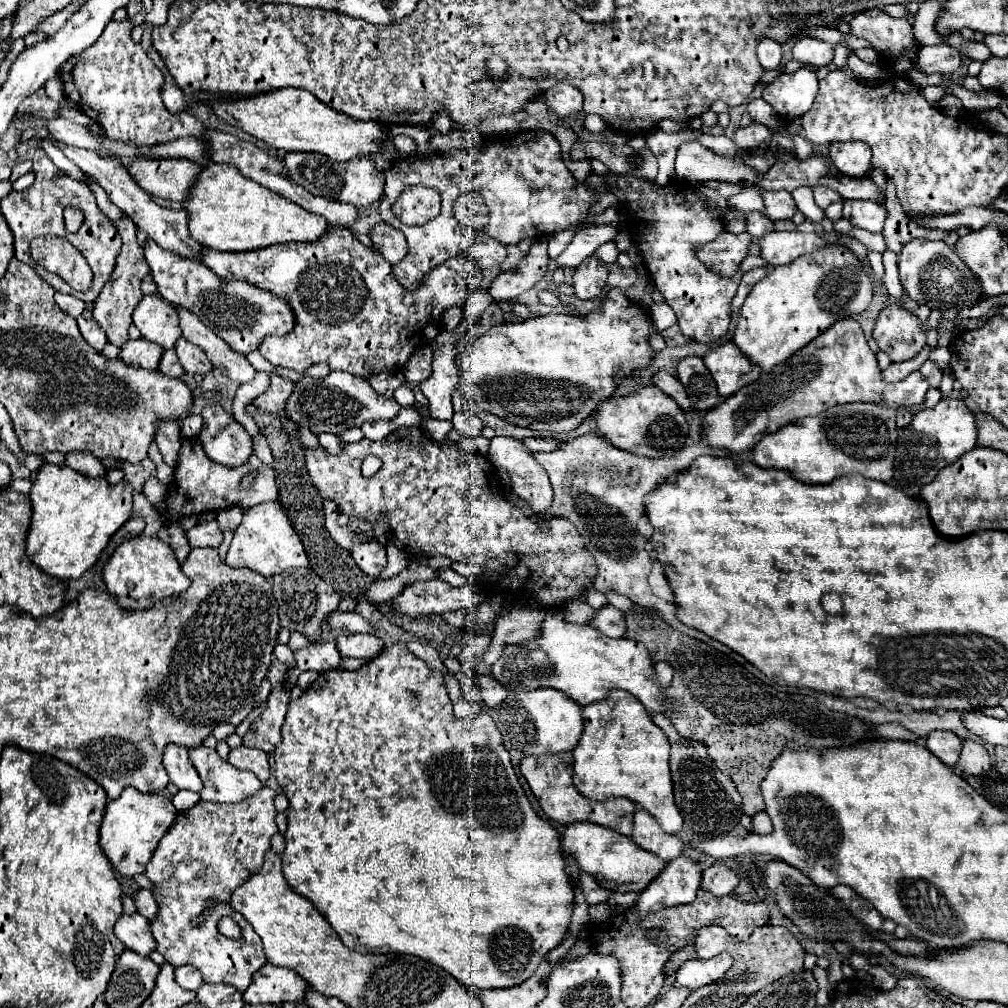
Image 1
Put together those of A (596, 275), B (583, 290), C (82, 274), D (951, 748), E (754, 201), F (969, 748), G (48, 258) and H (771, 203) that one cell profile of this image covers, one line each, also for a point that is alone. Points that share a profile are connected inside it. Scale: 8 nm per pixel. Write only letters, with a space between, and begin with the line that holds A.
A B
C G
D
E
F
H

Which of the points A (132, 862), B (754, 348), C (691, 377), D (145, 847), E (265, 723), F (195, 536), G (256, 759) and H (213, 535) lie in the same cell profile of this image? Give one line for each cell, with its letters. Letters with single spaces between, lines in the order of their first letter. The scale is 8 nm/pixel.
A D
B
C
E
F H
G

